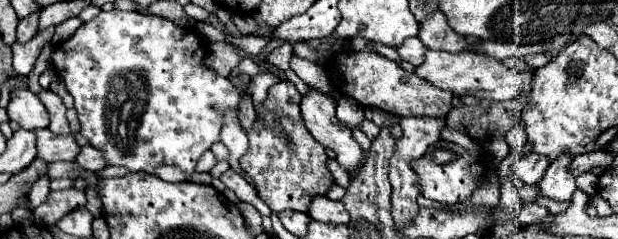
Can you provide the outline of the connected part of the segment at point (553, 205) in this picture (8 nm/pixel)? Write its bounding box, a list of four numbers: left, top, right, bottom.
[536,194,571,214]

